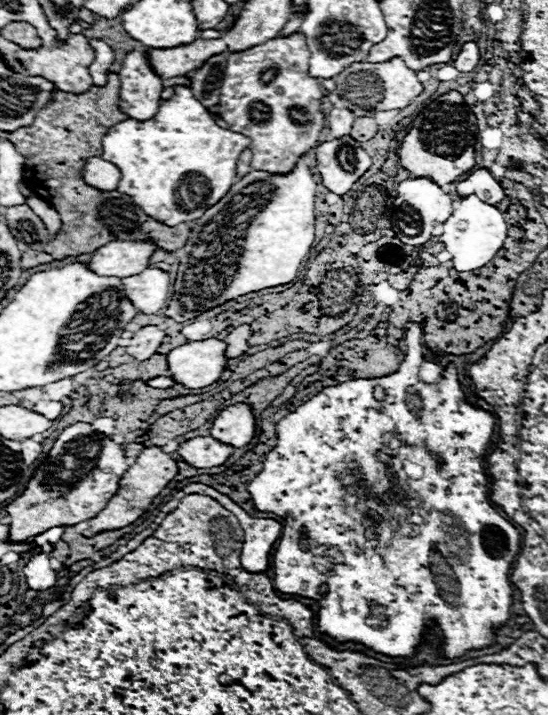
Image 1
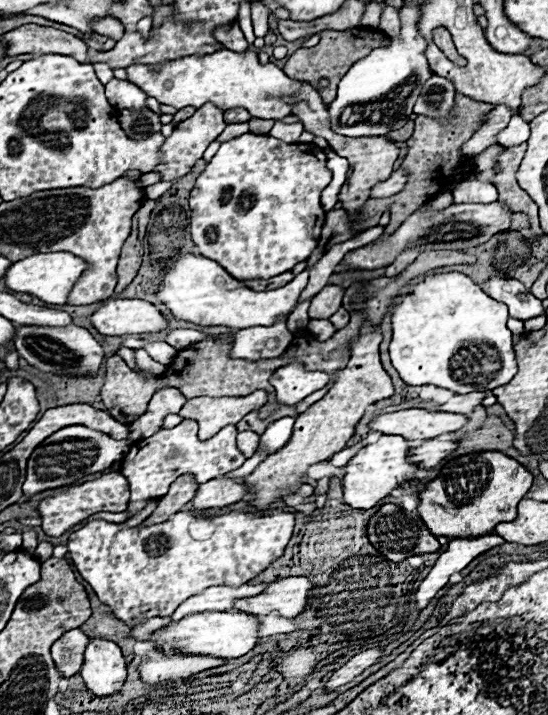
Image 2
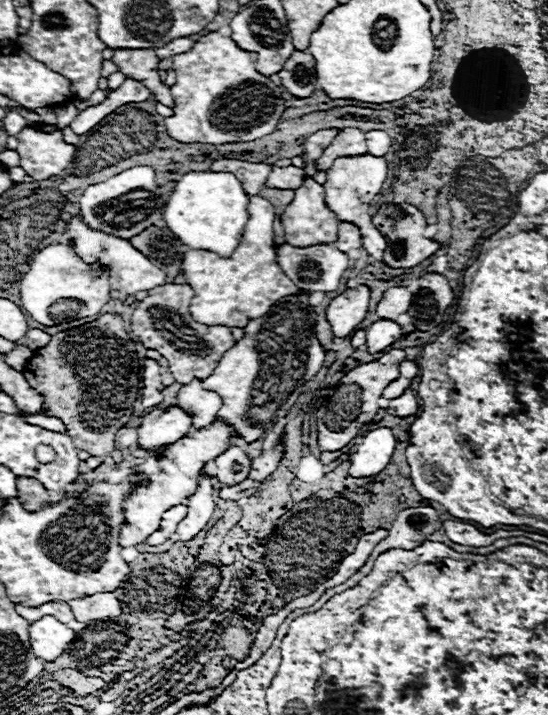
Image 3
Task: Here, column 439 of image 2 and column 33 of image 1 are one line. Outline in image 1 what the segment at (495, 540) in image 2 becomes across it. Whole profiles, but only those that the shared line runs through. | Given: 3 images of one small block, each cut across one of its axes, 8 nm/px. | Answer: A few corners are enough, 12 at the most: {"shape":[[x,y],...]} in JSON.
{"shape":[[48,552],[34,556],[22,568],[30,590],[56,586]]}

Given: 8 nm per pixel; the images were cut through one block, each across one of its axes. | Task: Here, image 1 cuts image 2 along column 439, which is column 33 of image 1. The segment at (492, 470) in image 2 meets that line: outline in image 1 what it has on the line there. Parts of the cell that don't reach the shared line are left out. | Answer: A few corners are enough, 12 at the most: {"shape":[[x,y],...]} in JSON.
{"shape":[[78,422],[6,506],[12,542],[106,508],[124,448]]}

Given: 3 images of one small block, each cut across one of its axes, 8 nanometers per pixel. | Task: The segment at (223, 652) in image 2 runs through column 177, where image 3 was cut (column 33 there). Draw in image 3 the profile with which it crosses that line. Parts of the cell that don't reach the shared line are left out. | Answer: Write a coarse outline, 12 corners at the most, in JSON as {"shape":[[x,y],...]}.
{"shape":[[54,616],[32,622],[32,652],[54,662],[76,632]]}

